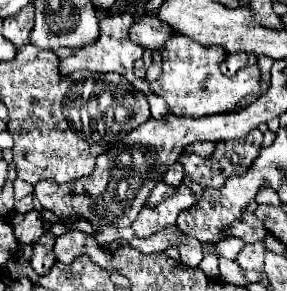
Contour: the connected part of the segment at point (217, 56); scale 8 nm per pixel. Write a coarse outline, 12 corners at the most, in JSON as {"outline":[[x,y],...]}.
{"outline":[[174,34],[152,92],[176,116],[234,112],[262,92],[260,68],[232,78],[224,48]]}

